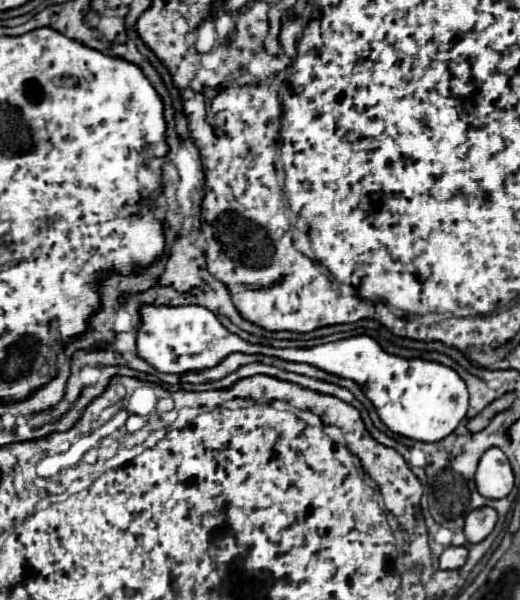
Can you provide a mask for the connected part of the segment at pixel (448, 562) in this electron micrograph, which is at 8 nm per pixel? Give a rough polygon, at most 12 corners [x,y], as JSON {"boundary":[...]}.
{"boundary":[[447,547],[441,569],[459,569],[467,561],[465,547]]}

